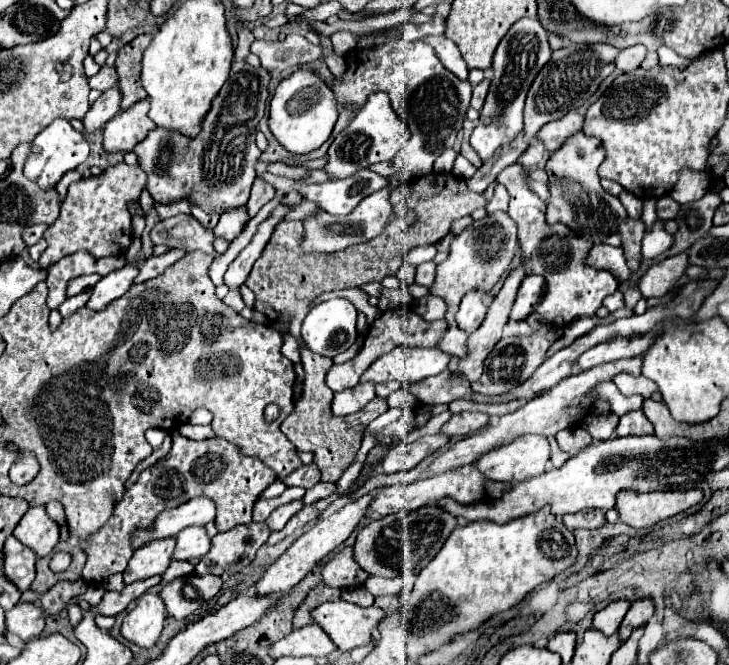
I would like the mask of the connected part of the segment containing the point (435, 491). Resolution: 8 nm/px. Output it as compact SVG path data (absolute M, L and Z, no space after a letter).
M466 465L462 469L454 469L454 471L446 471L442 475L434 475L434 477L428 477L428 479L420 479L416 483L410 483L410 485L392 485L392 487L384 487L370 503L368 507L368 513L366 517L372 517L372 519L380 519L384 515L390 515L390 513L396 513L396 511L402 511L402 509L408 509L408 511L414 511L422 505L428 505L428 503L434 503L442 497L452 497L454 501L462 503L462 505L468 505L472 501L478 501L484 497L484 475L478 473L478 469L474 465Z

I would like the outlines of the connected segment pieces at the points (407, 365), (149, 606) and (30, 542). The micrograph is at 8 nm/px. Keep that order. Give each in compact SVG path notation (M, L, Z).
M396 347L390 353L382 355L362 377L360 383L382 383L382 381L400 381L402 385L418 383L430 375L438 375L448 367L450 355L440 349L410 349Z
M142 595L136 607L124 617L120 625L120 635L138 645L150 649L162 631L162 623L166 619L166 607L160 599L160 595Z
M30 507L12 535L22 541L22 545L30 547L36 557L44 557L59 542L60 528L46 515L44 507Z

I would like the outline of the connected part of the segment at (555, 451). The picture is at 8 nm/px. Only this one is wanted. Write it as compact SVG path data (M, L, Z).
M550 437L548 441L550 441L550 449L552 449L552 451L550 451L550 453L552 453L552 455L550 455L552 467L562 467L562 463L566 463L566 459L568 459L570 455L564 453L564 451L560 451L560 447L556 445L556 439L554 439L554 437Z

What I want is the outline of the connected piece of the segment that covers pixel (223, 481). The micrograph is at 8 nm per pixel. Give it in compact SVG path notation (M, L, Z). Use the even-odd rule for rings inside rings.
M176 429L170 431L172 435L172 449L170 453L160 459L154 467L142 471L138 481L128 487L122 499L114 505L114 515L106 521L102 531L96 531L82 543L86 551L86 565L82 577L88 583L104 583L114 573L124 573L130 557L132 547L128 545L130 531L138 527L150 527L156 515L168 507L176 507L186 503L194 497L208 497L216 503L216 529L220 533L240 525L250 523L250 509L258 501L260 493L276 481L276 475L270 467L266 467L257 457L243 456L237 447L228 443L226 439L206 439L206 441L192 441L182 437Z

